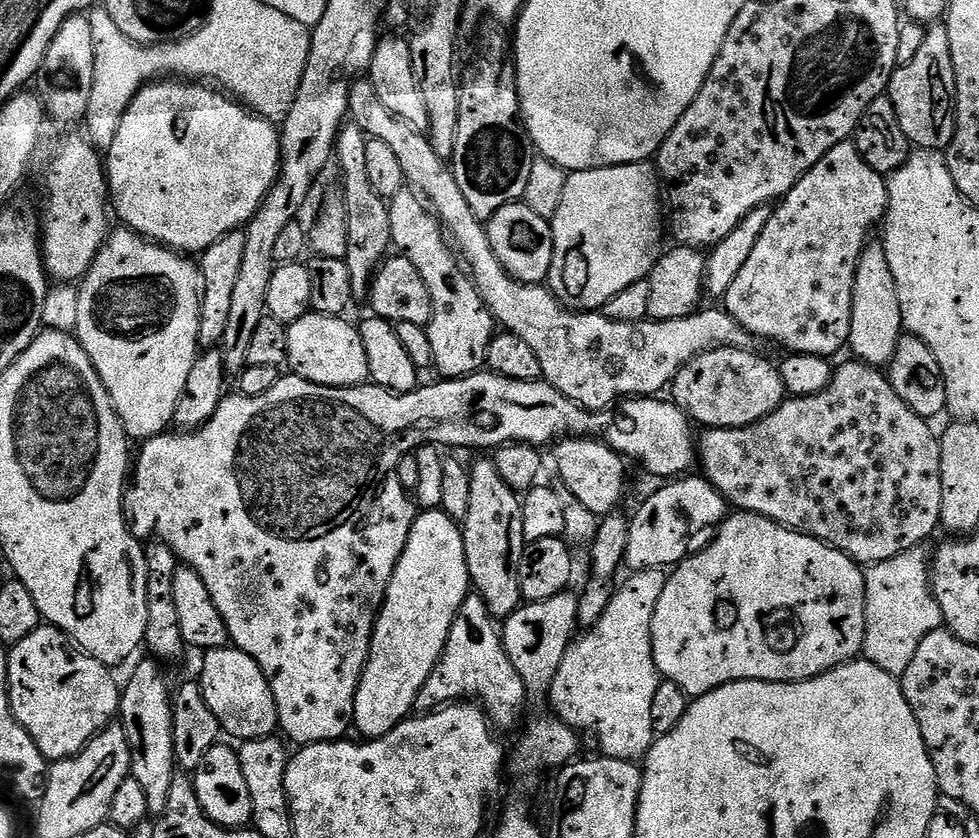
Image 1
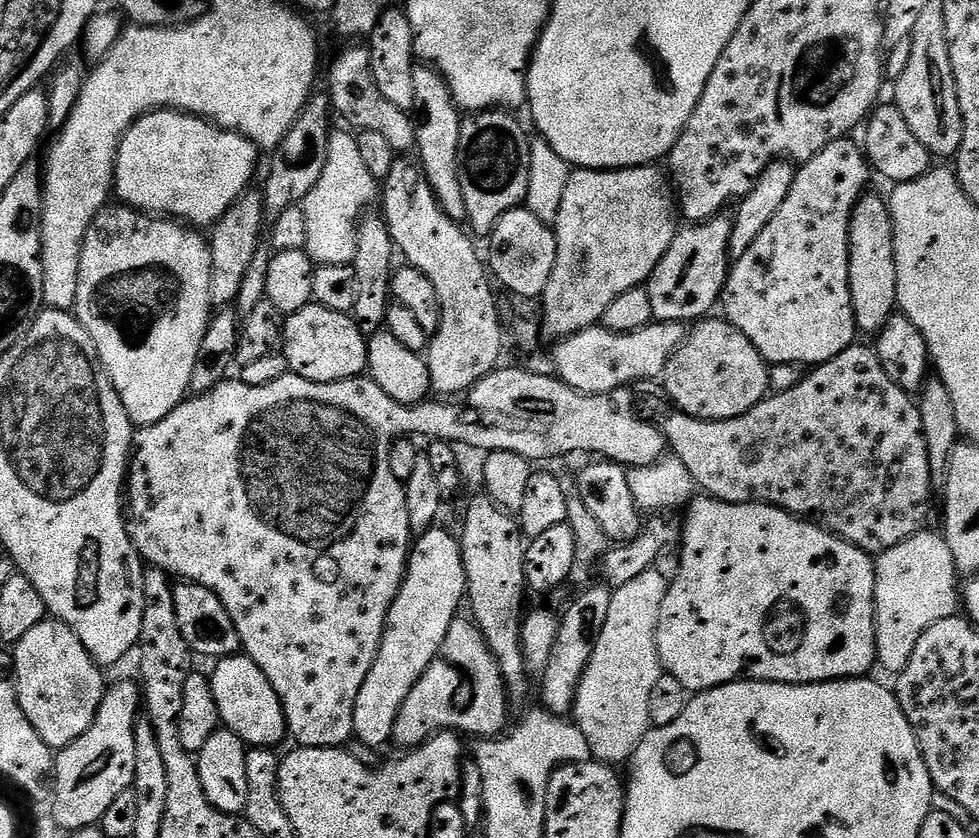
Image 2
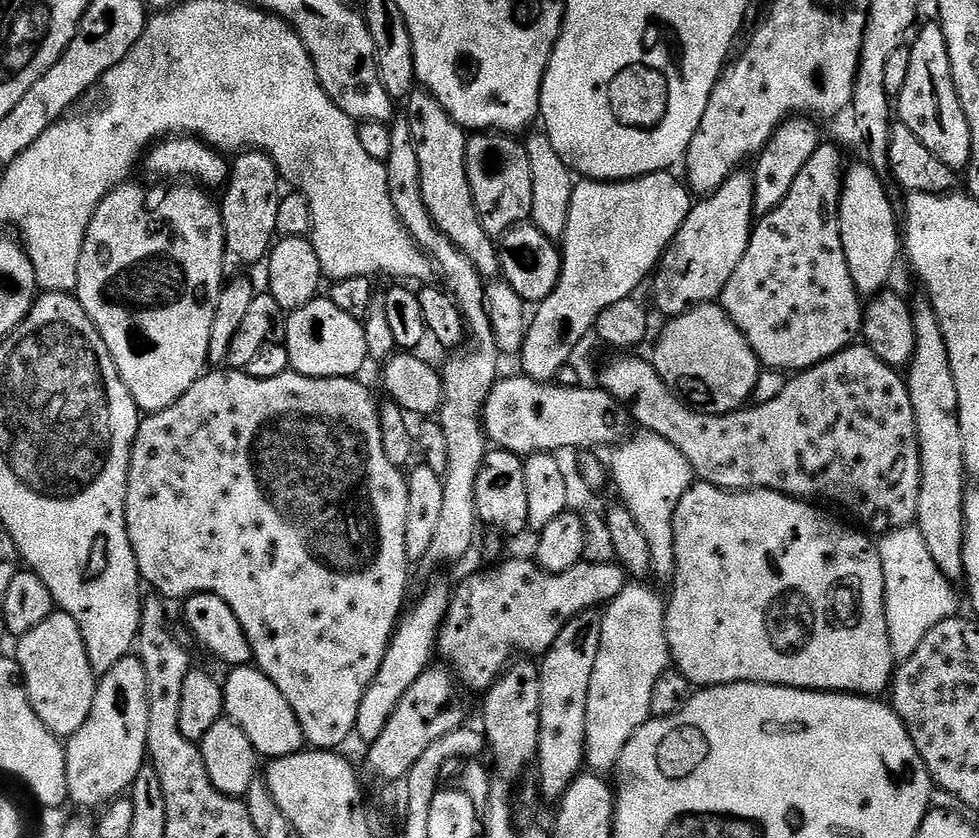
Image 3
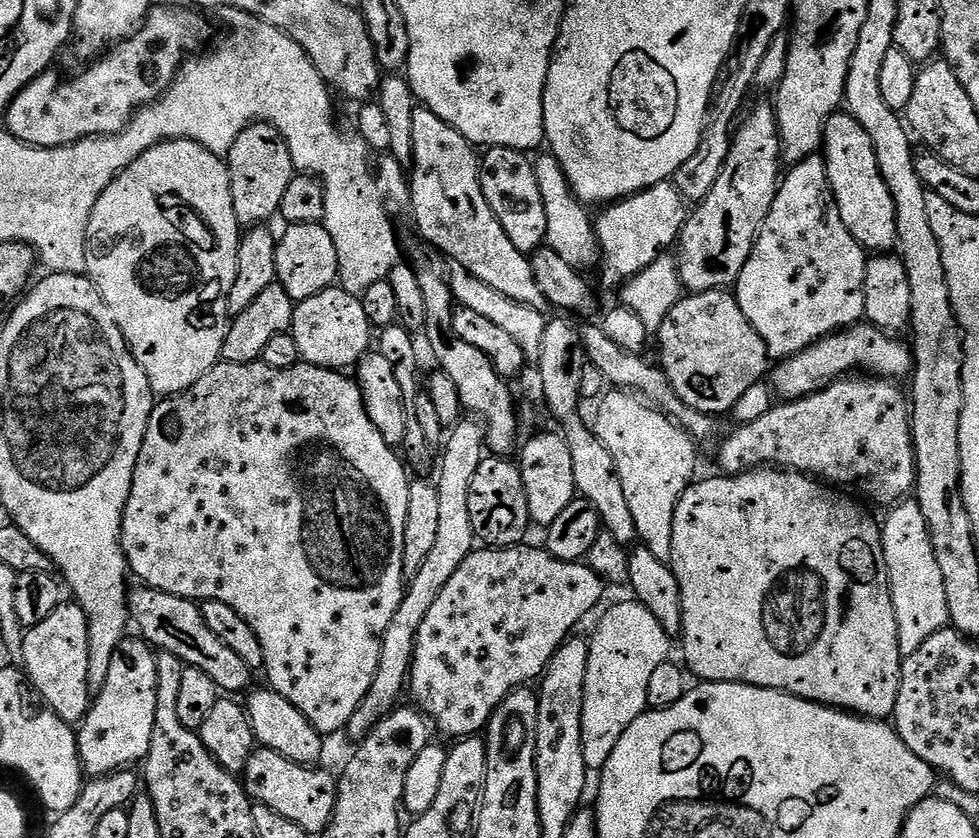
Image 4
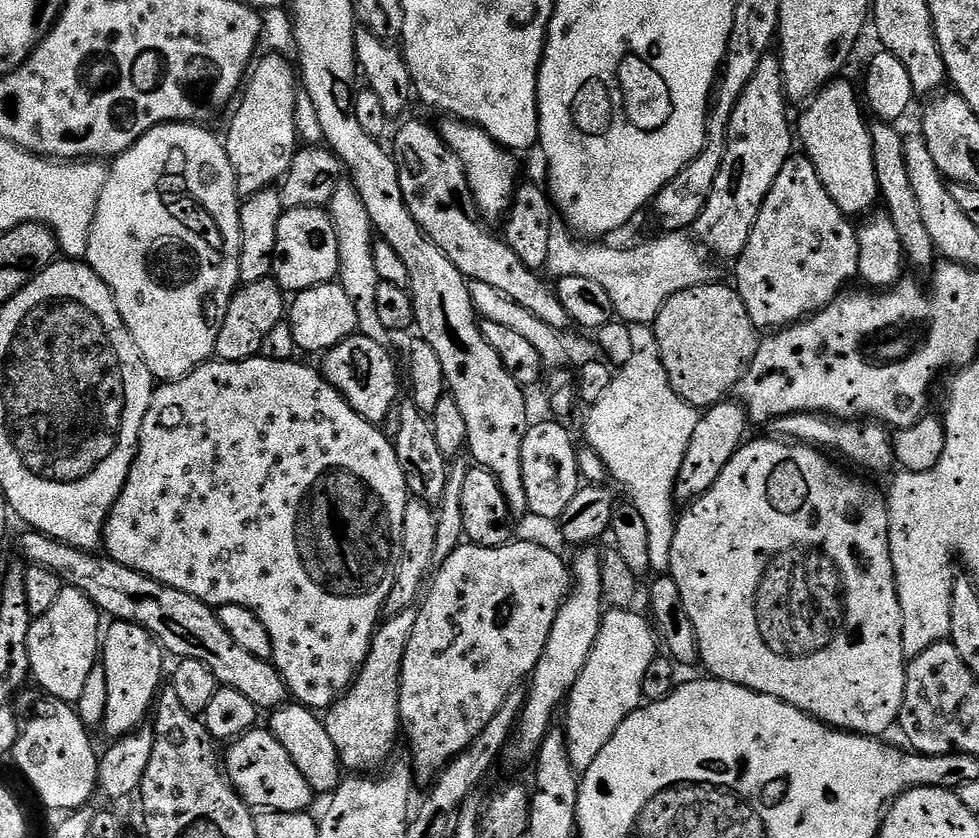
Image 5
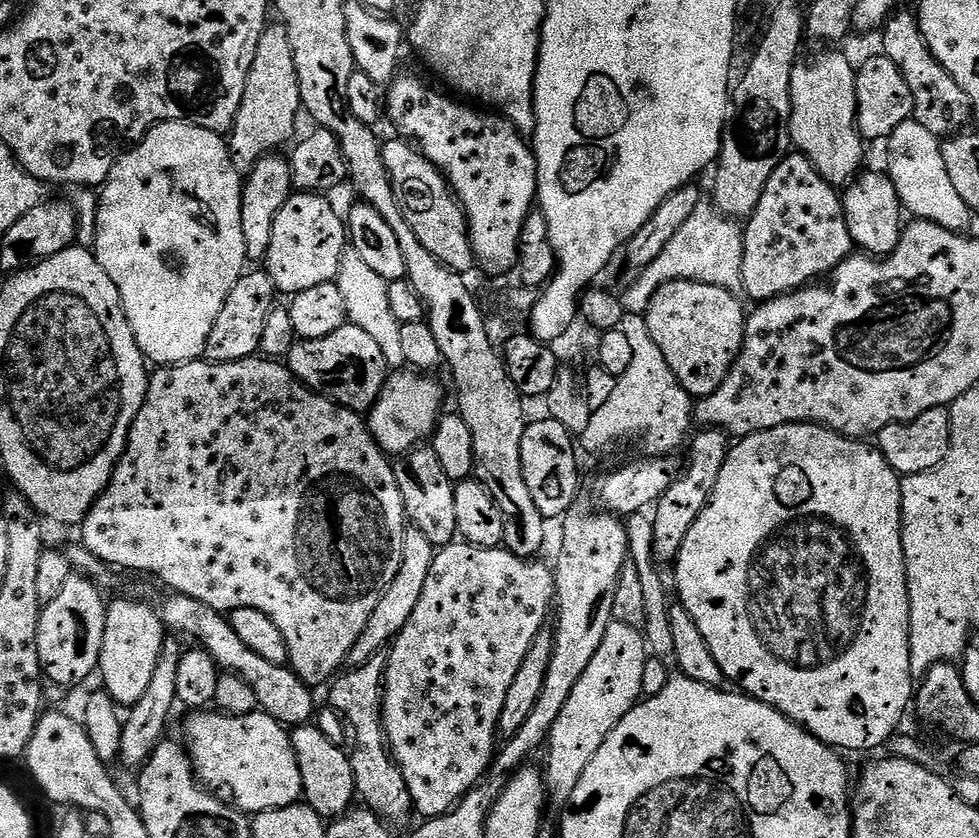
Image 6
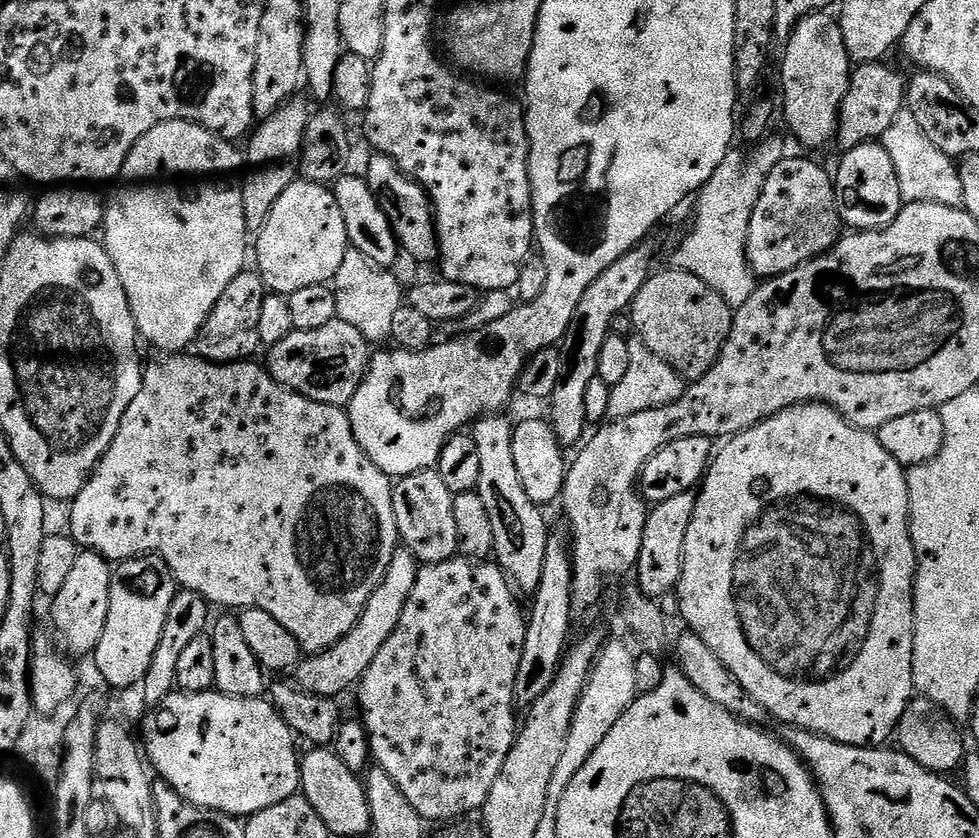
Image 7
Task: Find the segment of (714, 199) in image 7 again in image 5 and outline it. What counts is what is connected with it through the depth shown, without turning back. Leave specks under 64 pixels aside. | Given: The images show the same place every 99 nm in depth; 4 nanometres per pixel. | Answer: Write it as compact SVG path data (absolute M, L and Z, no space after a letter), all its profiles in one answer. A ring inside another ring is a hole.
M684 230L664 232L657 240L652 240L649 244L640 244L632 249L607 248L604 245L607 243L585 242L567 231L564 232L553 231L550 238L547 275L554 276L552 278L577 276L598 282L613 302L613 313L629 326L655 325L662 306L666 306L670 297L682 290L707 284L713 279L711 264L713 261L709 253L699 240Z

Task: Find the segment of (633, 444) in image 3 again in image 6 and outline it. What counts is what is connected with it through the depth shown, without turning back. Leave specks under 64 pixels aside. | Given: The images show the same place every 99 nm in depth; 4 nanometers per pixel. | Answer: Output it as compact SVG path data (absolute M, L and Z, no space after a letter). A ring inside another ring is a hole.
M641 313L625 314L618 331L626 334L634 350L634 359L630 361L626 374L618 377L608 401L603 406L591 409L592 417L585 432L578 436L579 443L583 451L585 448L588 452L604 452L615 440L644 436L645 453L653 456L675 453L675 448L685 443L689 435L688 427L694 424L693 397L680 385L678 378L674 378L674 370L670 370L666 358L662 358L658 342L650 338L650 330Z

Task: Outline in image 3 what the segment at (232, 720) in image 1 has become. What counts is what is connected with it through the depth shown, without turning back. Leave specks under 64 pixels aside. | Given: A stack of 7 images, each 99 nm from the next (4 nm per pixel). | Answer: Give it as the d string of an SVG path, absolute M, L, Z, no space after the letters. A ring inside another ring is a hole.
M245 666L231 669L227 674L229 676L223 677L222 680L224 716L233 720L238 726L238 730L242 730L242 734L246 734L246 738L250 738L250 746L254 746L257 757L277 760L295 752L305 751L306 741L302 734L302 726L298 722L294 710L290 710L290 702L286 702L286 698L282 698L282 690L278 690L278 686L274 686L274 682L270 682L270 678L266 678L264 672L255 666Z

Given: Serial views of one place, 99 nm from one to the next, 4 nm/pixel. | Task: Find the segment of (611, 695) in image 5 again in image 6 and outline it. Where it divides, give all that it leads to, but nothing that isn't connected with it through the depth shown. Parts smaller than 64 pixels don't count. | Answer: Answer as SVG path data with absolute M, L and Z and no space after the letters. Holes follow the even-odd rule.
M617 620L606 626L602 646L598 646L594 658L590 658L590 666L582 670L582 678L578 678L574 690L570 690L570 698L566 698L566 706L562 706L562 714L558 714L558 722L554 722L548 735L546 792L551 803L553 800L563 805L568 801L574 794L574 786L578 786L578 778L582 778L586 766L590 766L590 758L598 754L614 726L618 726L641 699L642 666L646 666L650 655L644 639L646 636L641 629Z

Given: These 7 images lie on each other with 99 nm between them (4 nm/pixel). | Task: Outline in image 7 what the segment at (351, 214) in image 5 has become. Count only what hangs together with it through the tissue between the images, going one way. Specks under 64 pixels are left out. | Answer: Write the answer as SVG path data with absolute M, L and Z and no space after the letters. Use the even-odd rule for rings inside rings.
M351 250L346 258L342 258L342 266L338 266L334 281L337 317L342 322L350 322L350 326L354 326L354 330L358 330L358 334L362 334L362 338L366 338L372 346L384 346L391 341L394 313L406 300L405 289L400 289L400 280L394 273L370 262L366 254Z

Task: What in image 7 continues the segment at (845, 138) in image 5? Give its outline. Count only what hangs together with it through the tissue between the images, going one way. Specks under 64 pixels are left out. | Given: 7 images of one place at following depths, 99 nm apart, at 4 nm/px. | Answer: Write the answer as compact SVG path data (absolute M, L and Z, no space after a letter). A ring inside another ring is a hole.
M827 11L802 18L783 45L780 88L784 91L784 120L800 144L824 148L835 141L840 126L840 107L852 81L854 62L848 56L839 19Z

